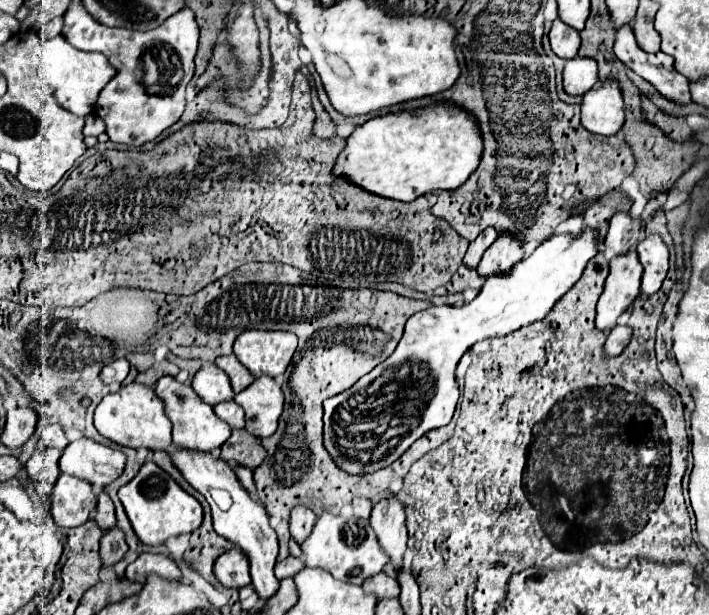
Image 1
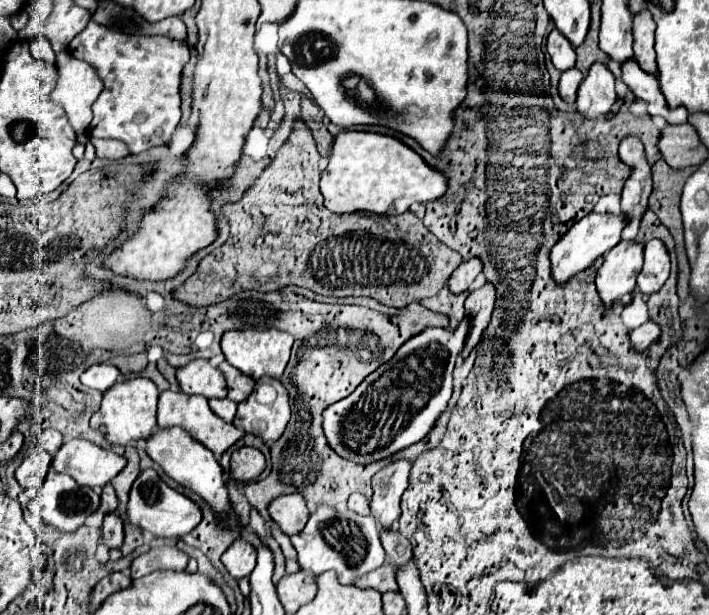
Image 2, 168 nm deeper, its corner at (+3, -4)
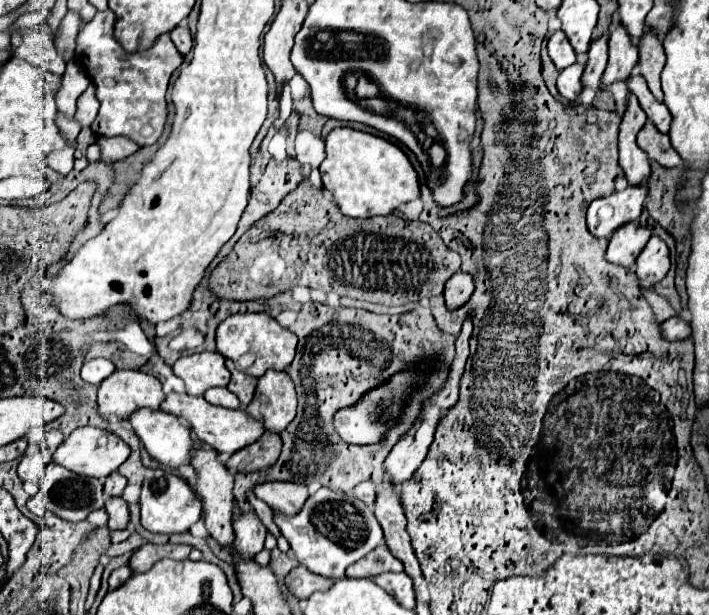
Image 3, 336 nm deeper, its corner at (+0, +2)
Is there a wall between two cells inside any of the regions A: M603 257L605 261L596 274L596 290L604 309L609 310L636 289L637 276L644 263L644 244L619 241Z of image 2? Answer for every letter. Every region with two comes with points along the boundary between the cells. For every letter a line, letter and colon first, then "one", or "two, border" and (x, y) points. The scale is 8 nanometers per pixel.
A: one

